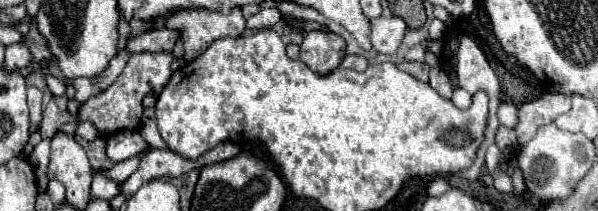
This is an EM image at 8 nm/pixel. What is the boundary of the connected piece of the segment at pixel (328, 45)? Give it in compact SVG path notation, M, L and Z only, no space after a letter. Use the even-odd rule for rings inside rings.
M322 30L308 32L300 46L300 60L318 74L326 74L338 68L344 54L346 54L344 40L332 32Z

